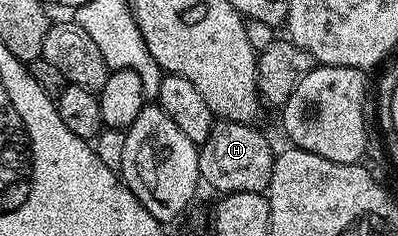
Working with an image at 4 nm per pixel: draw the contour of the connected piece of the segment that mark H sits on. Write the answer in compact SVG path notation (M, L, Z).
M216 120L209 135L203 138L199 151L199 176L202 184L216 189L216 194L263 193L273 175L276 150L271 150L267 137L254 124Z

